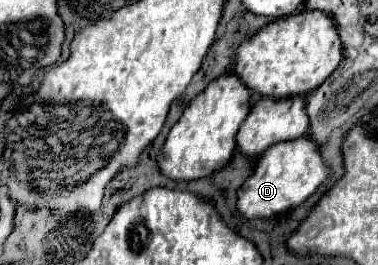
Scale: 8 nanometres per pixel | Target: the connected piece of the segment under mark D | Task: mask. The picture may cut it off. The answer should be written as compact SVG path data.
M310 136L278 142L262 154L254 168L254 174L244 182L244 188L238 192L238 210L246 218L278 216L308 200L328 178L330 168L324 162L318 144L314 144Z

